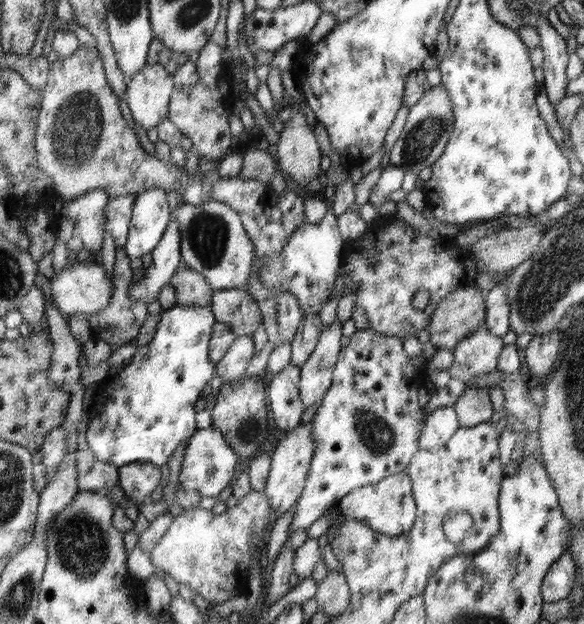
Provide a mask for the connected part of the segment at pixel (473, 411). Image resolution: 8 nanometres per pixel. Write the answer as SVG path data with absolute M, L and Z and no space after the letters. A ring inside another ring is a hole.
M467 387L454 403L461 427L477 427L486 424L493 417L495 409L489 398L489 389Z

